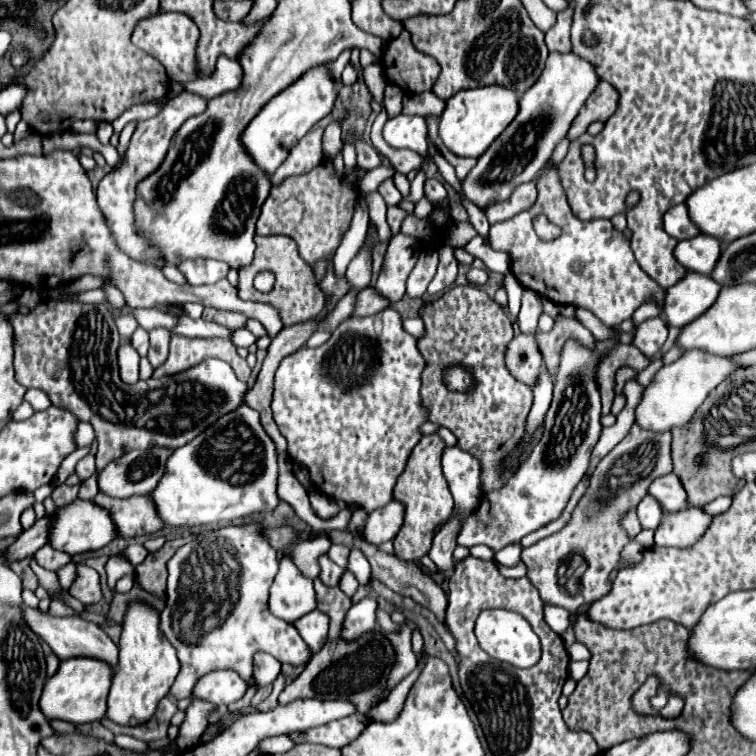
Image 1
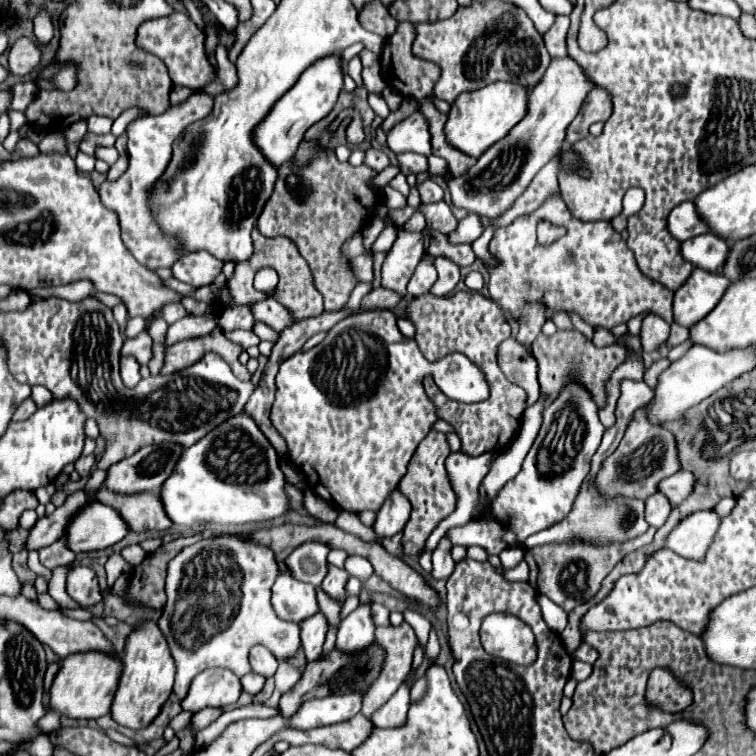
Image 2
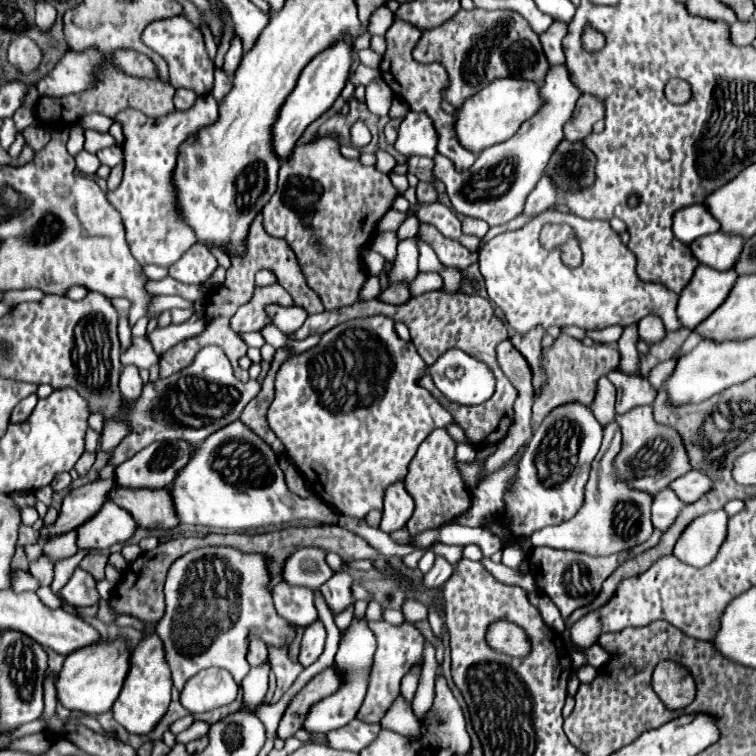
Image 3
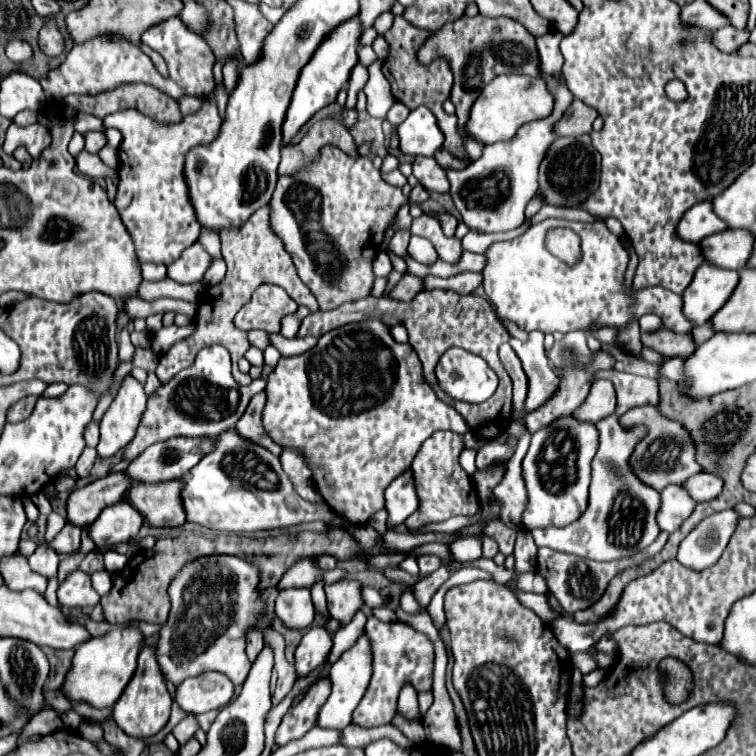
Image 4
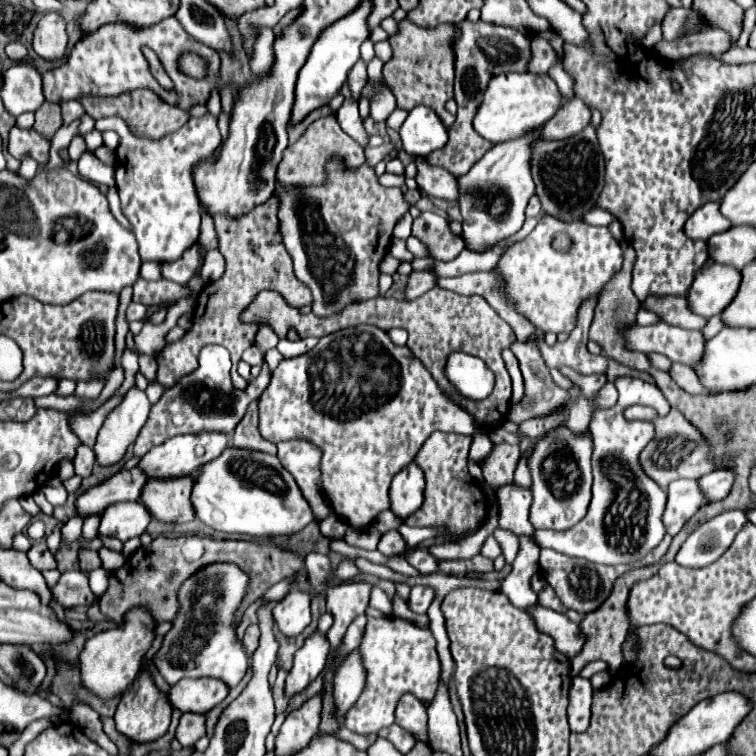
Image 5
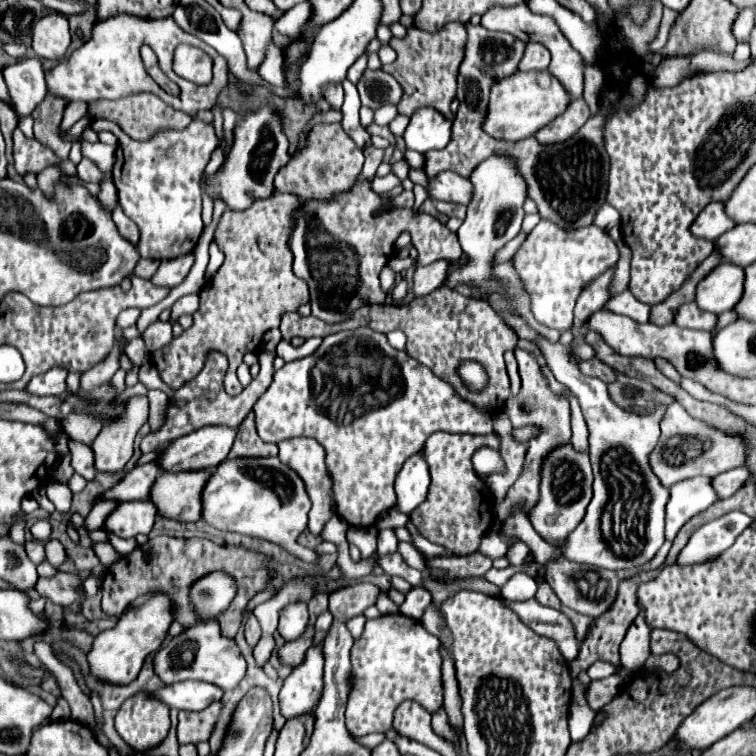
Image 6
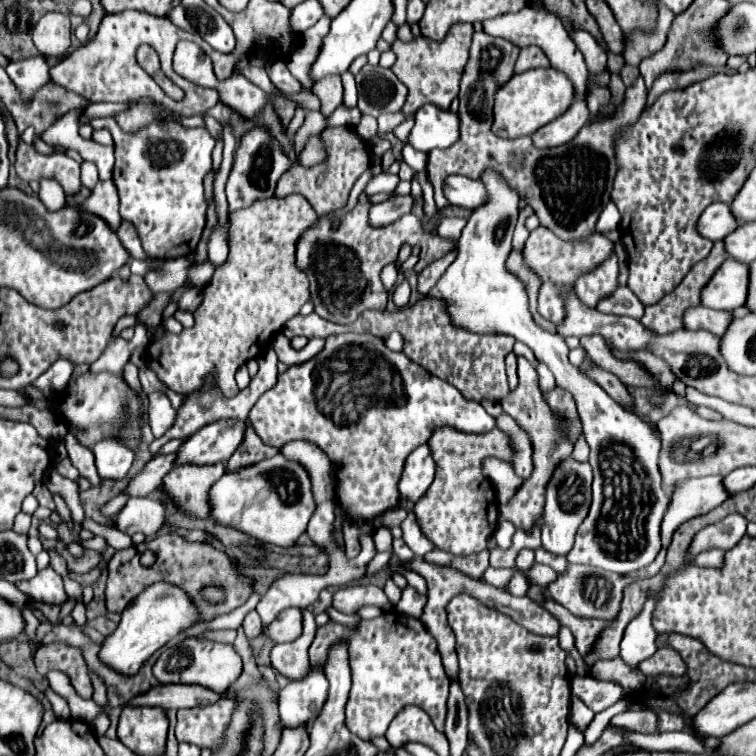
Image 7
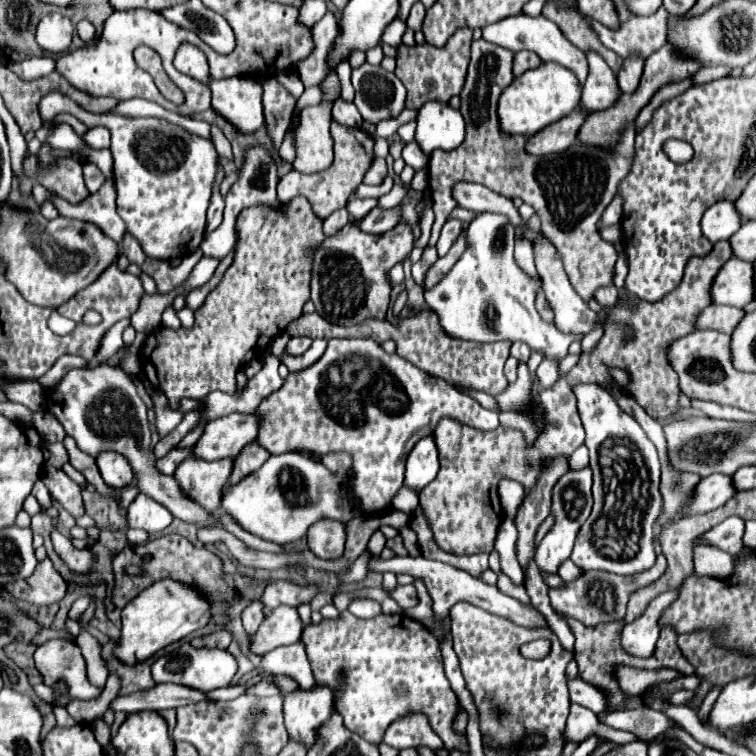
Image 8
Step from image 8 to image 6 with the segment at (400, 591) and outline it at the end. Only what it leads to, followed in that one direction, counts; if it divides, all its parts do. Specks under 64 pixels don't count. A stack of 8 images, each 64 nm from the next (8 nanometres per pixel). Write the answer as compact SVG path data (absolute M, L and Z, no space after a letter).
M414 586L414 588L406 594L406 600L404 600L404 604L400 606L400 612L402 612L404 616L410 616L410 618L420 620L422 614L424 614L424 610L430 606L430 600L432 600L432 596L430 596L430 592L428 592L426 588Z

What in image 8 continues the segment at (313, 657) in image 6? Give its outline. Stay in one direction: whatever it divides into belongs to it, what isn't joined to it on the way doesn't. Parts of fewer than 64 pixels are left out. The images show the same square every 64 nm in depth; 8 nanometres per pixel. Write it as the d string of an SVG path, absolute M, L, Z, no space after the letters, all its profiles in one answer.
M324 684L310 690L294 690L284 696L284 726L288 734L308 748L314 744L314 728L330 716L332 692Z

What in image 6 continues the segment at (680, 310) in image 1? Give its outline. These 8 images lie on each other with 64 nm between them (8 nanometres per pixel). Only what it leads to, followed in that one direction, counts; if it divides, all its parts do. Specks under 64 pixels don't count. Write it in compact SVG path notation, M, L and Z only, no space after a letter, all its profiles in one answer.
M718 264L700 284L696 286L696 304L704 312L722 314L732 310L742 296L744 270L736 264Z

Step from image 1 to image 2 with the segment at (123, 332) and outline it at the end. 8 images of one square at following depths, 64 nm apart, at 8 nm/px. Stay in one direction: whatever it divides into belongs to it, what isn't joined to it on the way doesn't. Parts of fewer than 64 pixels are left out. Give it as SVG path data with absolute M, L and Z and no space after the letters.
M126 318L126 330L124 330L124 336L126 338L132 338L132 336L136 336L136 334L140 334L142 330L146 328L146 324L144 324L144 318Z

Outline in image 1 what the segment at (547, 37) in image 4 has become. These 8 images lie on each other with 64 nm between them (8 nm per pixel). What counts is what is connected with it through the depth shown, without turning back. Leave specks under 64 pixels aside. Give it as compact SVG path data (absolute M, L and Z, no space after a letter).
M574 2L562 12L558 12L558 22L546 32L546 46L550 52L570 52L570 28L574 16Z

